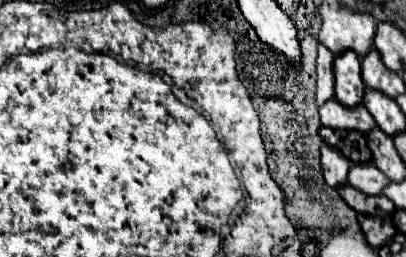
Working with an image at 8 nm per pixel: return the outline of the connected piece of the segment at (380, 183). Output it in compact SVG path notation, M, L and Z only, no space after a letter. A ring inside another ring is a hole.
M370 162L370 164L352 164L348 184L368 196L380 196L384 188L390 184L390 180Z

